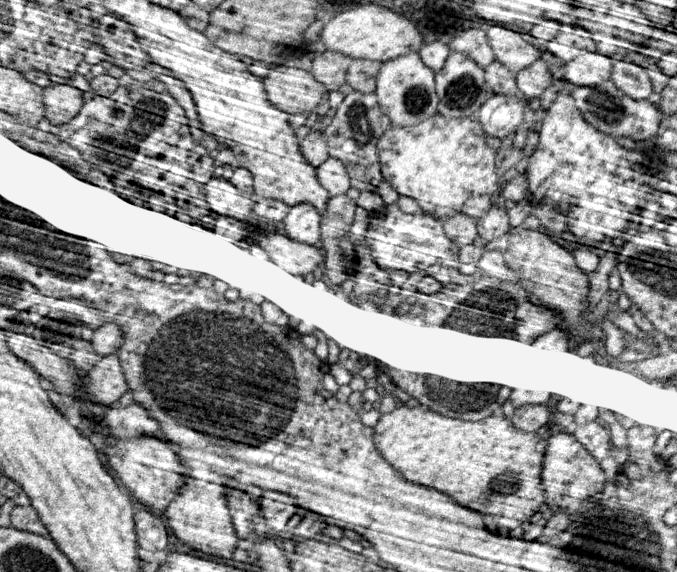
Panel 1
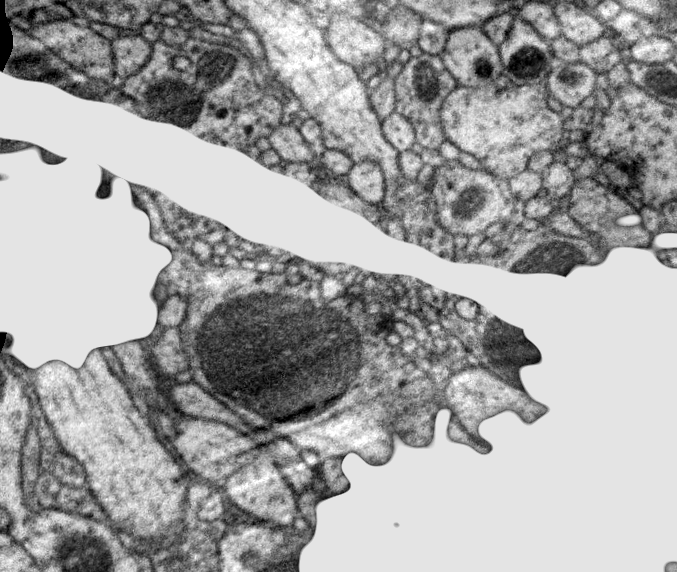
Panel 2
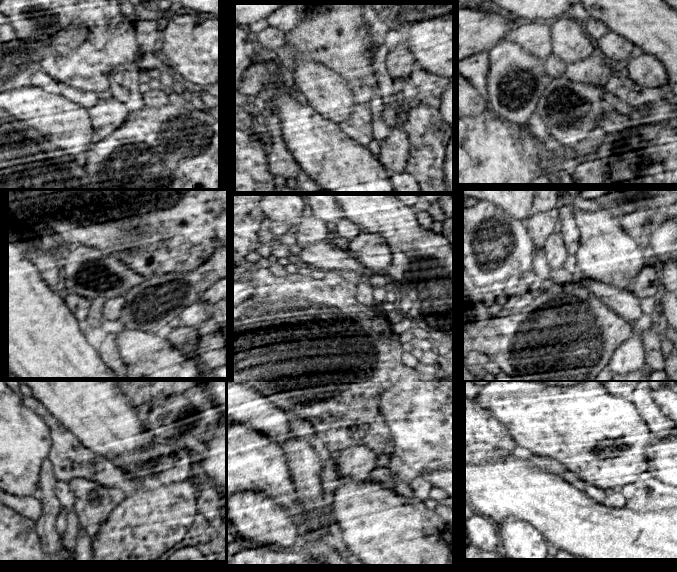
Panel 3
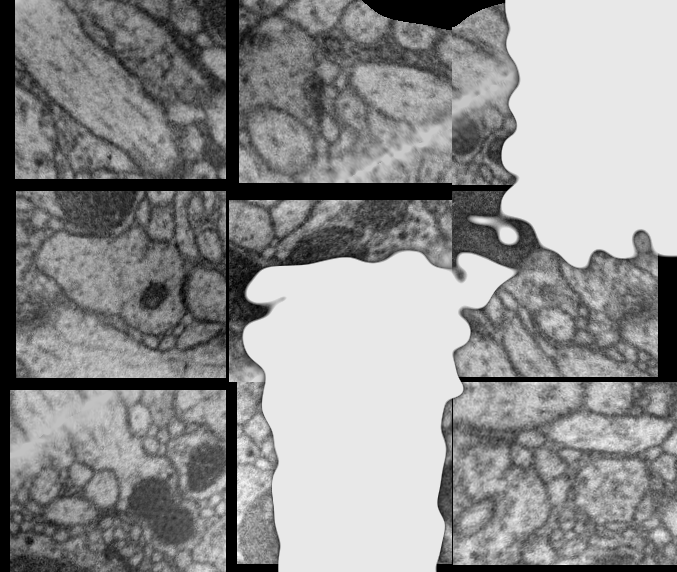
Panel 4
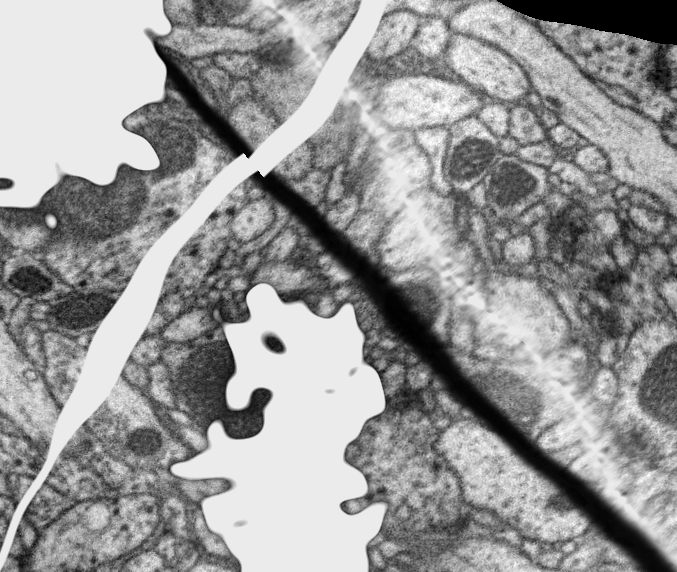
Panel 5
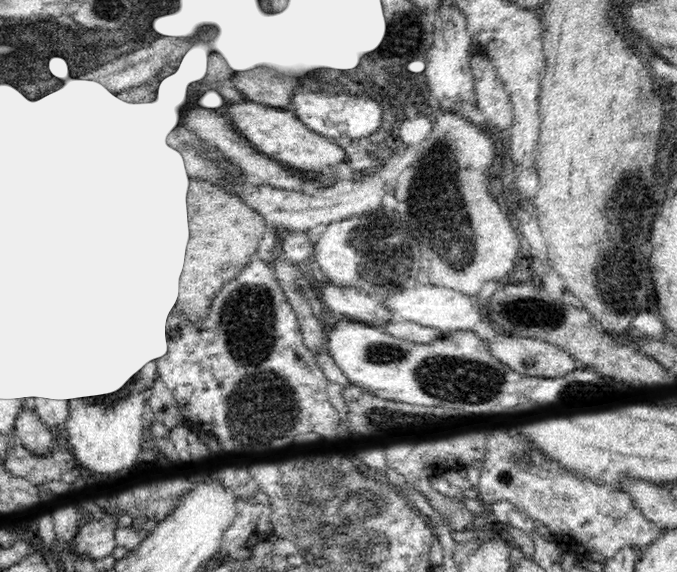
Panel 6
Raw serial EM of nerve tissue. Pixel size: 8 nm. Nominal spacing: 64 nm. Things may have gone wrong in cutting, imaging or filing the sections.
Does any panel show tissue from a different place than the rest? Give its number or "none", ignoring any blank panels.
6

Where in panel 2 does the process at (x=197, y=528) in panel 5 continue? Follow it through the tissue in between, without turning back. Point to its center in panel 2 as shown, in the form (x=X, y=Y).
(x=258, y=488)

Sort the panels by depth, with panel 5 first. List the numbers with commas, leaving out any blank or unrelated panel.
5, 3, 4, 2, 1

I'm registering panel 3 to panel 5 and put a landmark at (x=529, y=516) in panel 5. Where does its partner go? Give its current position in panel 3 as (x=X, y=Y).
(x=584, y=461)

